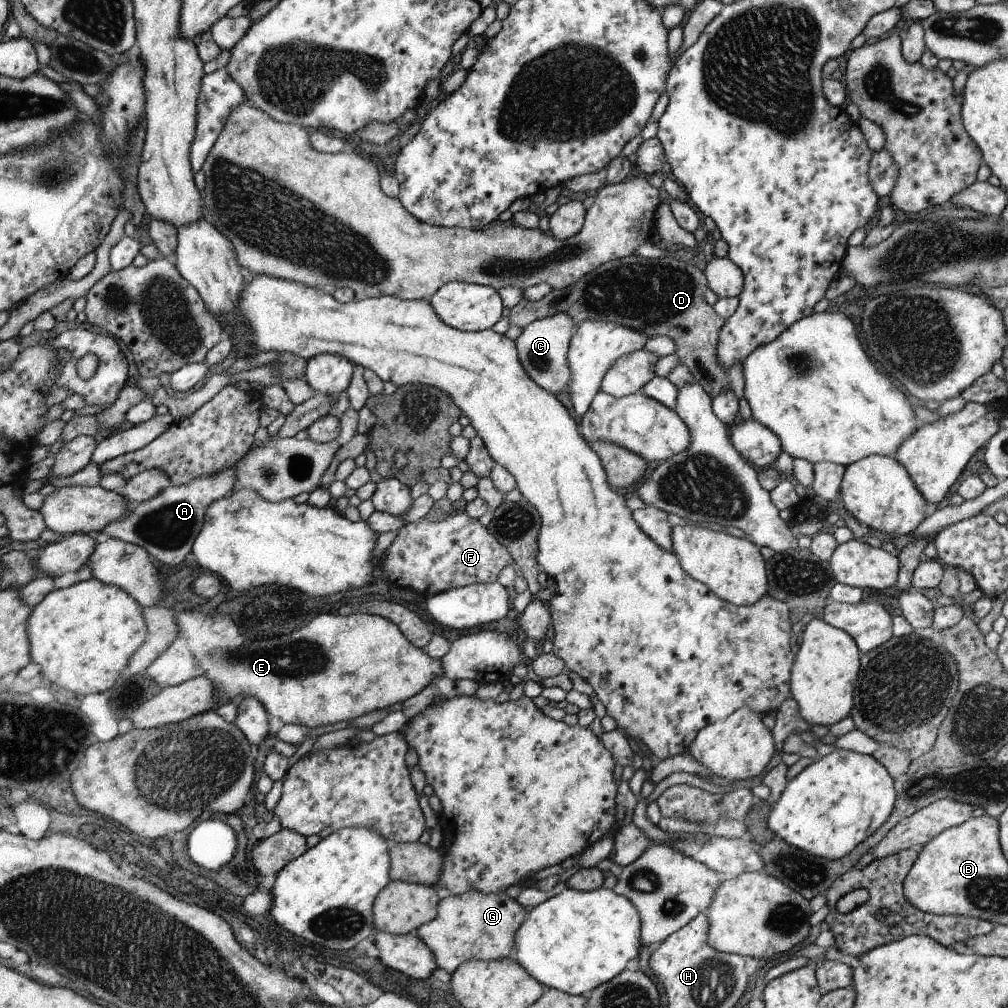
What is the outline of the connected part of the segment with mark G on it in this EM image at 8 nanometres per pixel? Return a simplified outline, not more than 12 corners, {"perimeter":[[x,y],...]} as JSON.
{"perimeter":[[509,894],[440,901],[416,931],[437,968],[508,959],[526,911]]}

